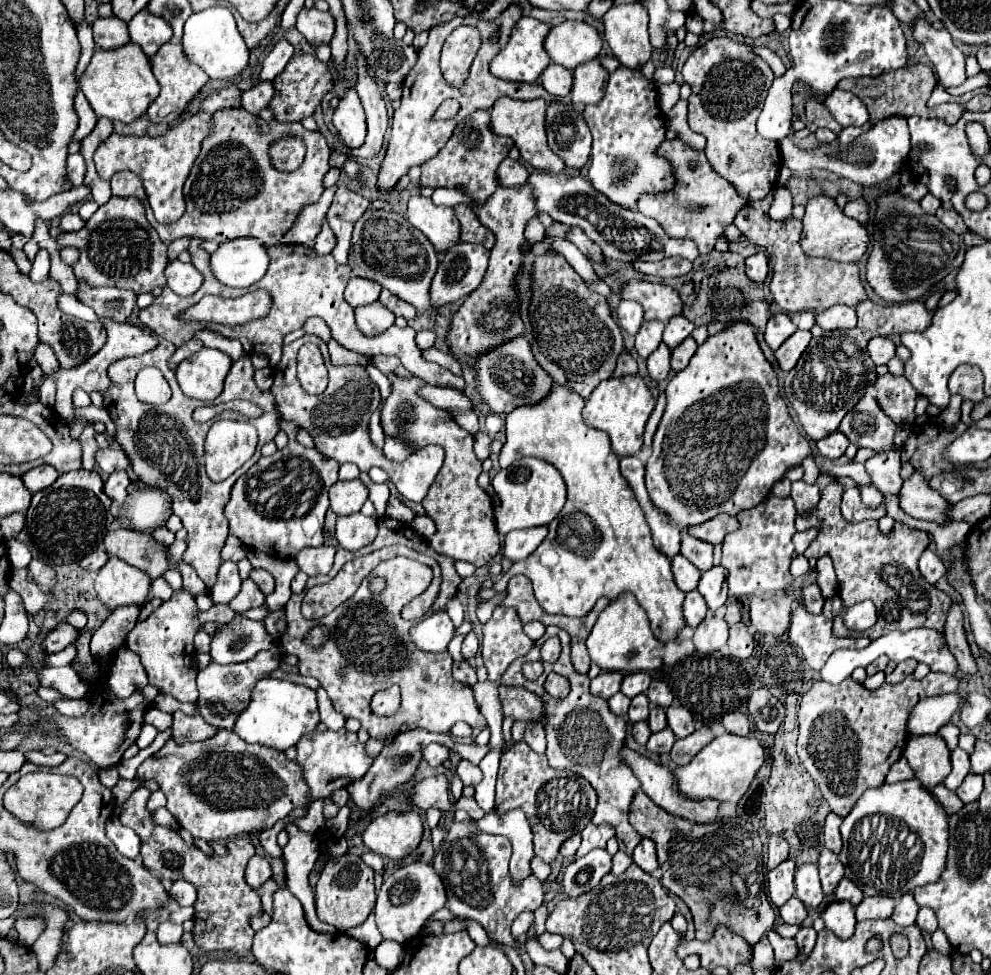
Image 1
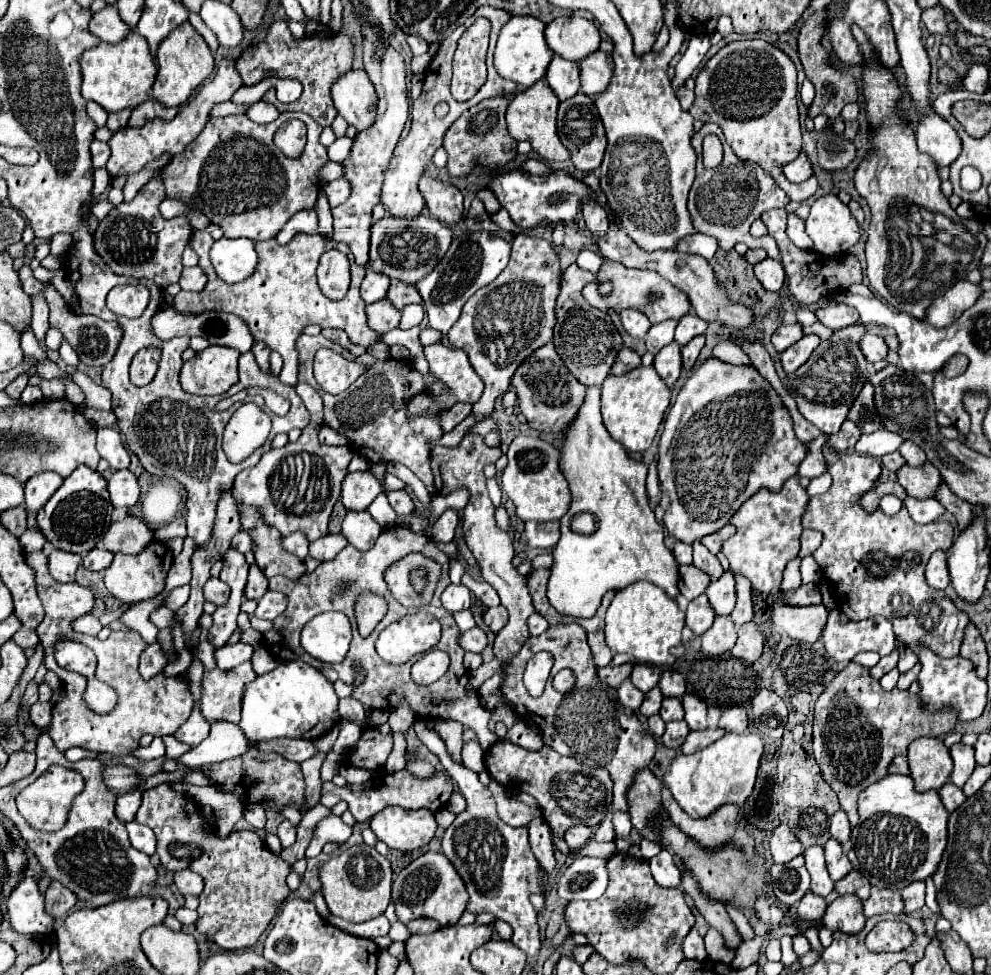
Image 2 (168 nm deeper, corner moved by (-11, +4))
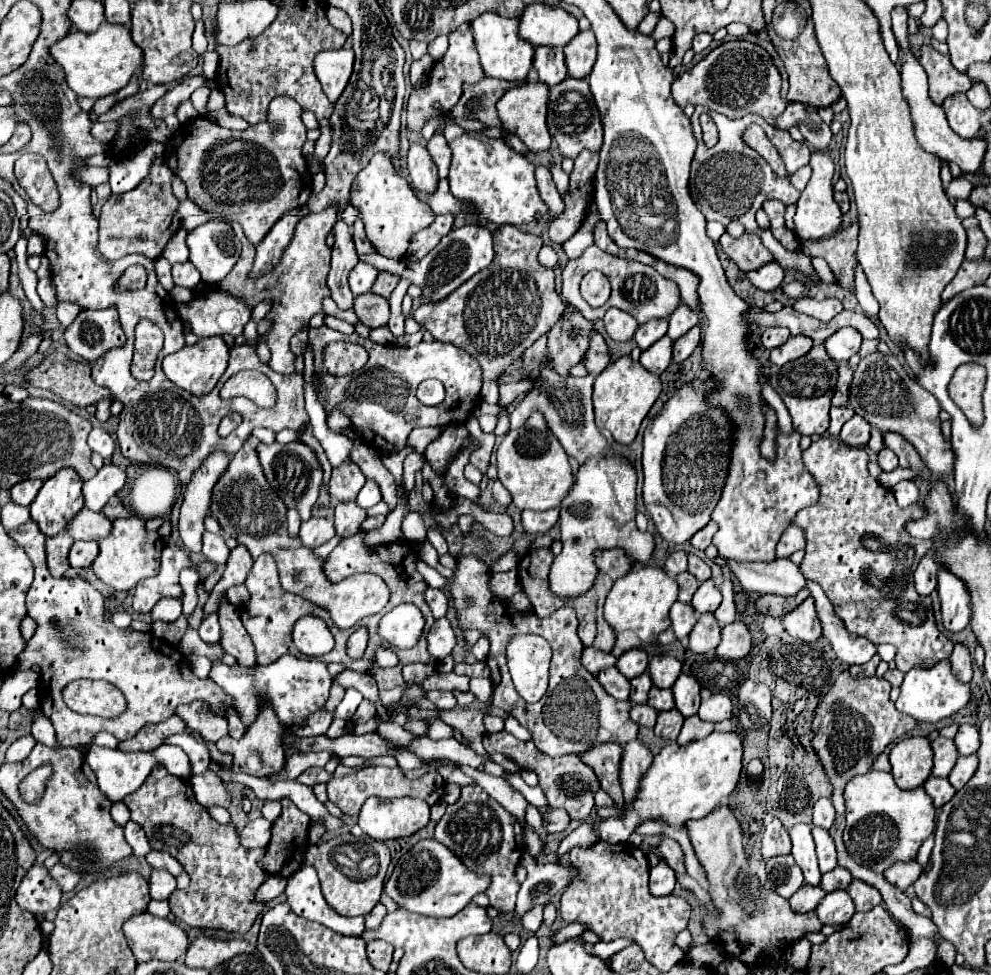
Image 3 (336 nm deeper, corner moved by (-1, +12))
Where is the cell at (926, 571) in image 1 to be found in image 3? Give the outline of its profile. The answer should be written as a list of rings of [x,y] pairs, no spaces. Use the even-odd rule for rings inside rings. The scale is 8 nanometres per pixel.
[[[926,553],[922,557],[922,561],[918,563],[916,571],[914,571],[916,591],[920,595],[930,595],[936,589],[936,573],[938,573],[938,565],[934,561],[934,555],[932,553]]]

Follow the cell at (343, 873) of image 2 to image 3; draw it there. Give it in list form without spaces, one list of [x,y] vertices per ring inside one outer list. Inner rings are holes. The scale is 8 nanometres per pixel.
[[[342,833],[322,845],[310,845],[304,853],[304,863],[314,865],[322,883],[322,895],[326,903],[340,915],[368,915],[380,899],[386,869],[390,863],[390,851],[382,841],[370,837],[354,837]]]

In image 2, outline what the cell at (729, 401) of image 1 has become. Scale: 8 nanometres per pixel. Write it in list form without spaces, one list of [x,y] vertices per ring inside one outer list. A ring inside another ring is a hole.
[[[708,359],[704,365],[700,365],[692,377],[686,381],[686,385],[680,389],[678,397],[676,397],[676,403],[682,405],[682,419],[676,427],[676,433],[670,441],[670,447],[666,451],[660,453],[658,457],[658,479],[660,479],[660,507],[664,509],[664,529],[668,535],[672,535],[676,541],[682,541],[682,543],[688,543],[692,545],[694,541],[702,539],[704,535],[710,535],[718,529],[722,529],[730,519],[732,515],[738,511],[738,507],[744,503],[744,499],[750,499],[760,487],[768,487],[770,491],[780,491],[784,481],[790,479],[796,471],[798,471],[798,465],[800,461],[806,457],[806,447],[804,443],[800,443],[794,435],[794,429],[792,429],[792,419],[790,419],[790,413],[788,409],[784,407],[784,403],[780,401],[778,393],[772,389],[772,385],[754,369],[754,367],[736,367],[736,365],[728,365],[720,359]]]

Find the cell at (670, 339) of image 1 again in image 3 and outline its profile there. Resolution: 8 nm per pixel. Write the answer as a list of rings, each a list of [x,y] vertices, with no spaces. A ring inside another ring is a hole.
[[[680,303],[674,313],[668,317],[668,337],[676,341],[682,337],[686,331],[690,331],[694,325],[698,325],[698,313],[692,311],[686,303]]]

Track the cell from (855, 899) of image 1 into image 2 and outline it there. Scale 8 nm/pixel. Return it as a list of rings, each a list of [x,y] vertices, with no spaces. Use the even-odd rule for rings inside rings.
[[[850,871],[844,879],[840,879],[834,887],[838,895],[856,895],[862,901],[870,895],[870,883],[860,871]]]

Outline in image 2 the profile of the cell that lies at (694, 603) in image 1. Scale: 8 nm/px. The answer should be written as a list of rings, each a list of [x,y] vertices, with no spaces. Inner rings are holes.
[[[700,595],[700,597],[696,597],[694,601],[688,603],[688,609],[686,609],[686,627],[690,627],[694,635],[702,635],[712,625],[714,617],[716,615],[714,615],[706,595]]]

